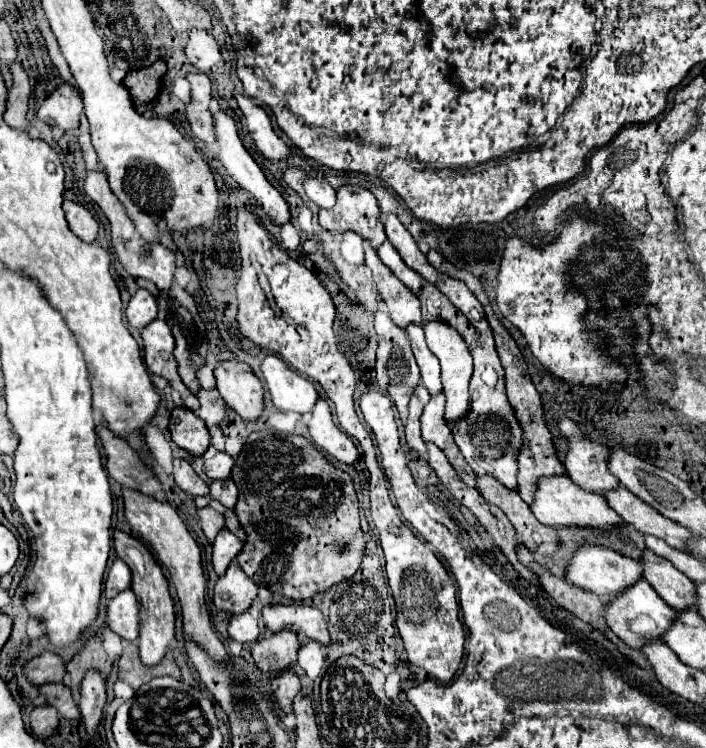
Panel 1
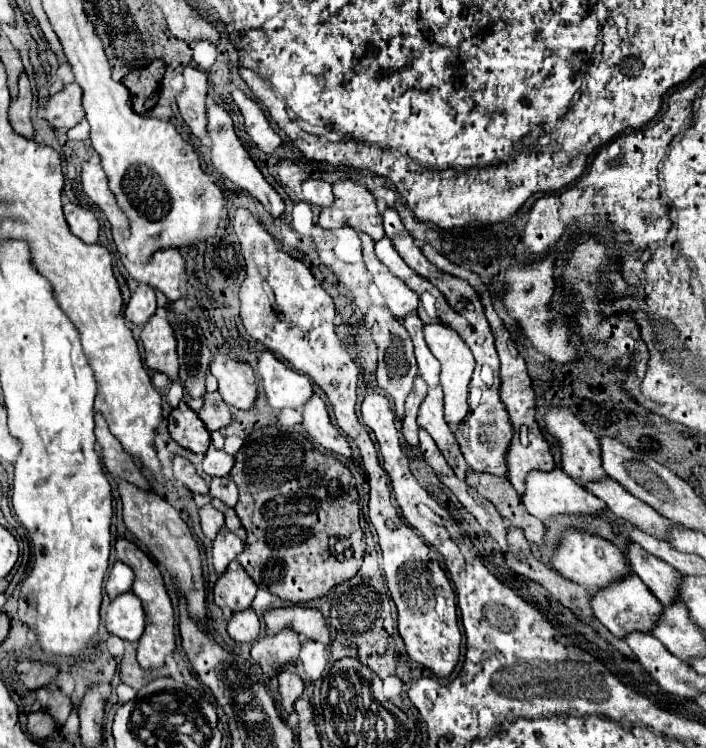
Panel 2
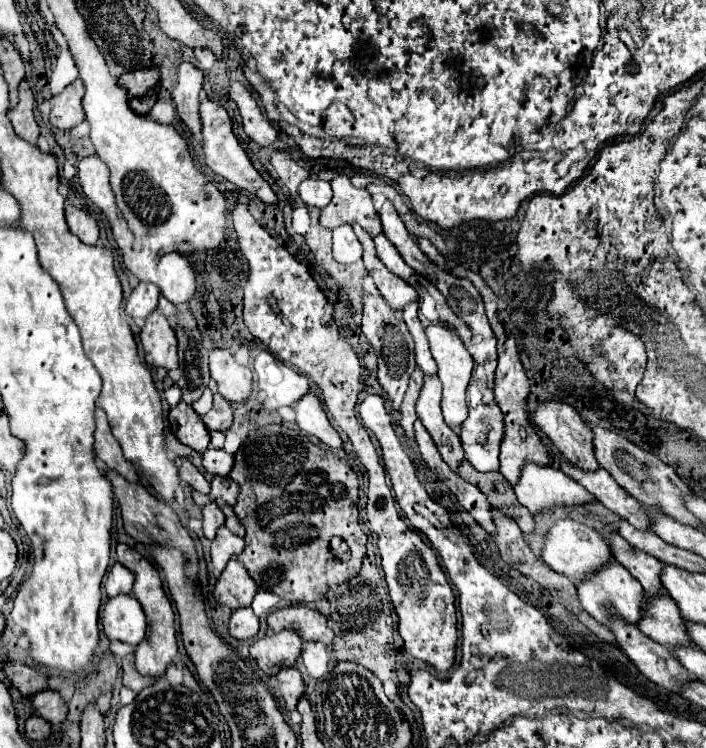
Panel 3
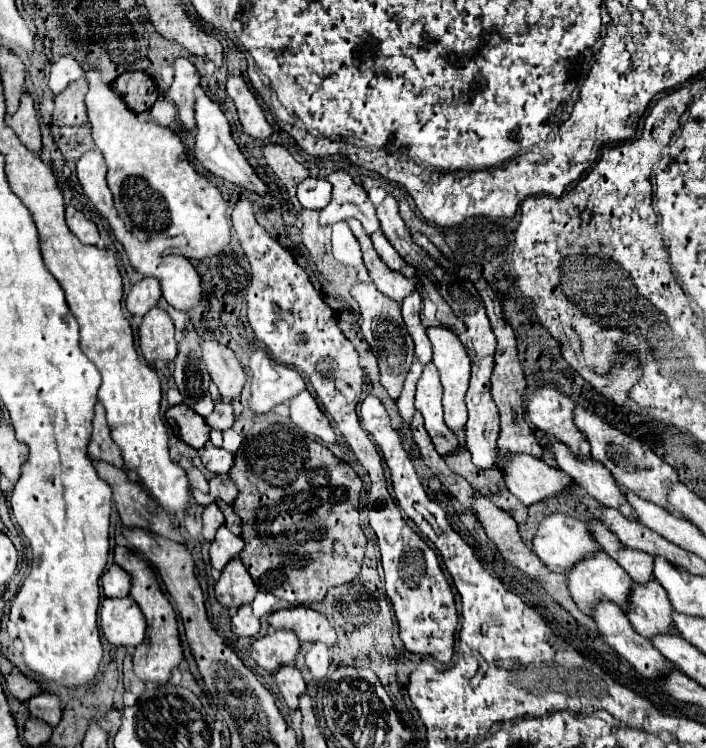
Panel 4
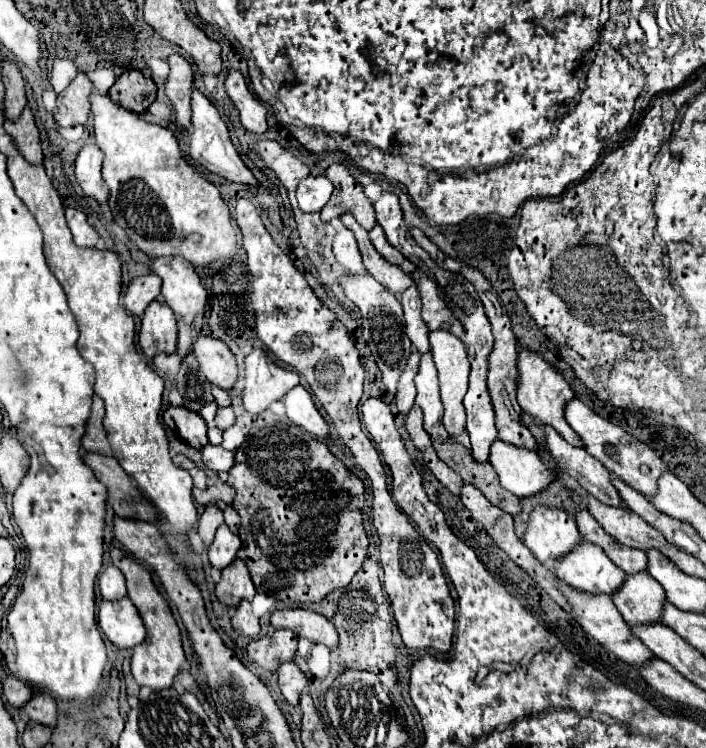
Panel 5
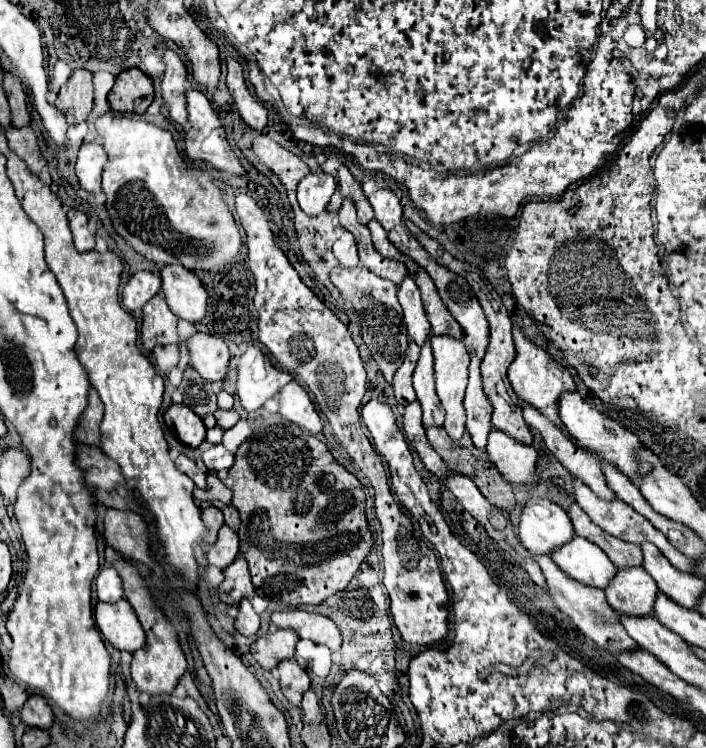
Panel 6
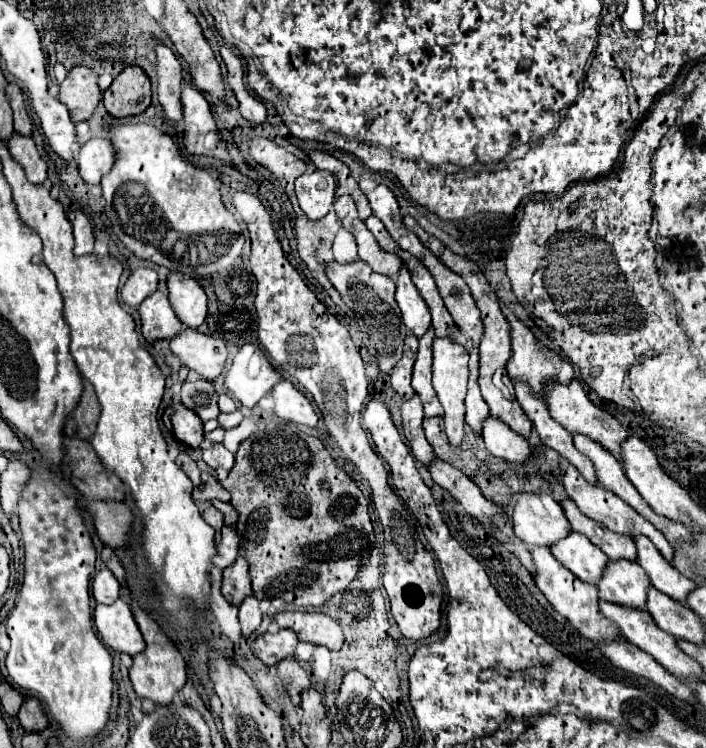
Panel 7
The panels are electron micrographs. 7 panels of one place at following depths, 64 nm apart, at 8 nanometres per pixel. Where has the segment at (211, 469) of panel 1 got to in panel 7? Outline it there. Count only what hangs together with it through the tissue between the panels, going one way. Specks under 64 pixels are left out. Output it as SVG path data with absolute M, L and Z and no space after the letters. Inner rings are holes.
M212 444L212 448L206 448L206 450L202 452L202 460L204 460L210 468L222 466L222 468L230 470L230 468L234 466L234 454L228 452L228 450L224 448L224 444Z

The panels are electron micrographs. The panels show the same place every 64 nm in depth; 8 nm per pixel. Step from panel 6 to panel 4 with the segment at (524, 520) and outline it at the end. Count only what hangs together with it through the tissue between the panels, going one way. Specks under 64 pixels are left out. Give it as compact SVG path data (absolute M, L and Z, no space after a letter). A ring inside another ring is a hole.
M552 514L540 522L540 528L534 538L534 552L548 568L564 572L564 570L570 570L572 566L576 566L580 560L600 552L600 544L592 538L592 534L584 522L580 522L572 516L566 516L566 514Z

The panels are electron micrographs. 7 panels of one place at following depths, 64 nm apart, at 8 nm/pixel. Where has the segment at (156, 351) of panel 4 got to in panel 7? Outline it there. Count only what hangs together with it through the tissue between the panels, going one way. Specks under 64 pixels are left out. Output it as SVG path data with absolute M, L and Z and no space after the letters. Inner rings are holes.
M154 292L140 304L138 310L142 318L142 336L146 338L148 344L178 336L182 322L176 318L174 310L170 308L166 294Z

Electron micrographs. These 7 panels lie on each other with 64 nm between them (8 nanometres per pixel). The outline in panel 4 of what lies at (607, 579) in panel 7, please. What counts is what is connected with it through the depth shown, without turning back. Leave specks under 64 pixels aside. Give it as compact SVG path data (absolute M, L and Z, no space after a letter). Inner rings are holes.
M656 580L648 582L646 586L634 584L630 594L630 612L626 616L638 634L646 638L668 632L678 634L676 628L672 628L672 612L672 602Z

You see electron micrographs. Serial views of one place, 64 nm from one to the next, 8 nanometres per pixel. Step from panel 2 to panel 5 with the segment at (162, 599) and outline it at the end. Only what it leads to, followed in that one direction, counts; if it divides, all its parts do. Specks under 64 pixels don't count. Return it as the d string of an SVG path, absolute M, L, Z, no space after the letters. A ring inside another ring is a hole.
M116 546L110 550L110 558L112 558L112 564L116 568L120 568L122 574L126 576L128 598L138 608L138 612L144 620L144 626L146 626L146 640L144 640L144 644L136 646L134 654L132 654L132 676L136 678L136 682L140 686L150 686L152 690L170 688L172 680L176 678L182 664L186 662L182 642L180 642L180 630L172 616L172 610L168 606L168 602L162 598L162 594L156 590L148 568L138 564L132 556L128 556L122 548L116 548Z

